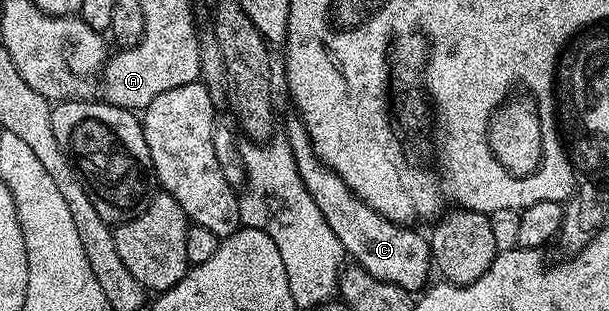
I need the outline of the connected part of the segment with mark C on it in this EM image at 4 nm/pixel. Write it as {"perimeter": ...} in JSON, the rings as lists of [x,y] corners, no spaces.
{"perimeter":[[[290,114],[285,120],[283,135],[289,141],[291,154],[297,163],[299,178],[303,178],[303,186],[307,194],[315,200],[315,206],[323,210],[323,218],[327,218],[327,226],[335,230],[335,238],[343,246],[346,257],[358,264],[367,274],[375,274],[383,282],[391,282],[400,288],[406,288],[410,294],[417,294],[426,287],[425,279],[431,272],[431,253],[428,239],[424,235],[413,232],[412,227],[392,224],[387,218],[380,216],[366,200],[362,200],[354,192],[353,185],[343,182],[338,172],[325,167],[313,149],[311,138],[305,134],[305,127],[300,116]]]}

